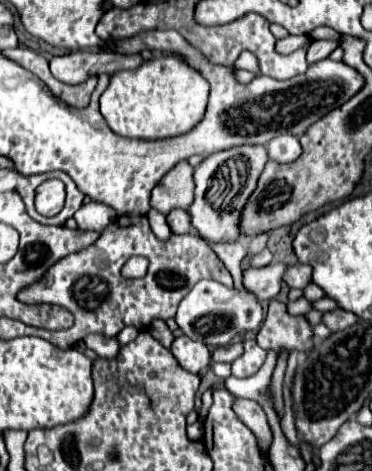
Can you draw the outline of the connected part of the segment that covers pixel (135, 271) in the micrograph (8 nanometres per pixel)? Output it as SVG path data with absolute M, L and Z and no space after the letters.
M141 256L131 257L122 267L122 275L125 278L144 277L146 272L143 271L147 271L147 264L147 259L141 258Z

